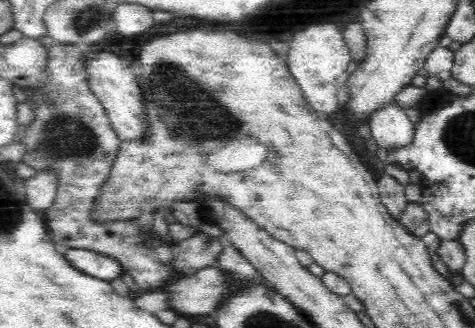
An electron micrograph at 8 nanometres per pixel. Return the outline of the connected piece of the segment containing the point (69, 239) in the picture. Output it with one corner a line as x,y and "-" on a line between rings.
54,42
49,48
48,58
52,58
52,78
56,78
56,86
60,86
60,102
56,102
56,106
44,106
44,102
36,102
34,98
32,104
34,118
28,126
24,126
25,133
19,138
25,148
20,162
22,164
26,162
26,166
32,166
36,172
51,170
57,174
57,196
52,206
43,212
52,242
62,248
83,247
86,250
111,255
122,263
122,274
130,274
142,292
156,292
168,285
172,271
168,271
170,266
166,264
166,256
157,250
144,248
140,237
136,237
136,230
140,230
144,219
140,218
138,225
134,221
108,221
106,224
100,224
98,221
93,222
89,214
93,200
100,194
101,186
108,180
121,143
102,103
90,89
90,75
86,71
86,58
90,50
90,46
64,42

